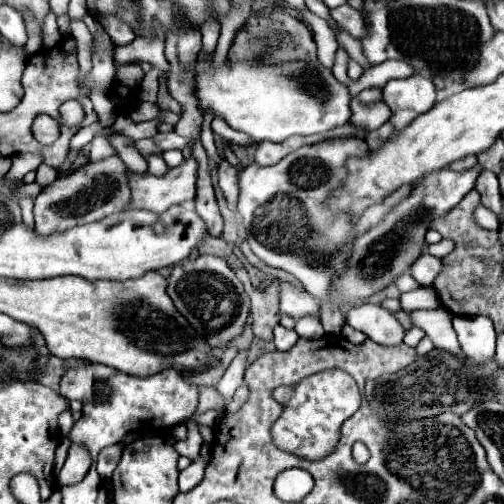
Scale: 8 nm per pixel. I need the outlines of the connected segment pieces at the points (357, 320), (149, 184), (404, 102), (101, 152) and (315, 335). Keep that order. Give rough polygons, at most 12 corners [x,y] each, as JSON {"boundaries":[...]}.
{"boundaries":[[[381,305],[345,313],[345,323],[379,345],[399,345],[405,329]],[[197,161],[131,173],[127,209],[163,213],[195,197]],[[419,73],[391,79],[383,101],[395,131],[435,105],[435,85]],[[107,137],[91,141],[89,163],[117,155]],[[319,315],[297,319],[301,339],[325,335]]]}

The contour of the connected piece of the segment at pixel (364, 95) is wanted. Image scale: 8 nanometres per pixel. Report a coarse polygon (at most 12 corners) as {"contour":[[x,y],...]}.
{"contour":[[365,89],[357,95],[363,105],[381,101],[381,89]]}

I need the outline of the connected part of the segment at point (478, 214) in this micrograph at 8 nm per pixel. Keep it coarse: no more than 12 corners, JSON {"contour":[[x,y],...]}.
{"contour":[[485,205],[475,209],[475,223],[489,231],[499,229],[499,219]]}

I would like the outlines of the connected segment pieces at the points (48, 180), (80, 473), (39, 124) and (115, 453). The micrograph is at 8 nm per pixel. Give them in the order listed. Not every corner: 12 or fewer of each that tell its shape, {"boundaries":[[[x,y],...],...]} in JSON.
{"boundaries":[[[43,163],[37,169],[41,187],[51,185],[57,179],[57,171]],[[81,445],[69,447],[59,473],[61,485],[79,483],[91,467],[91,455]],[[47,115],[33,121],[35,135],[53,139],[59,123]],[[105,447],[97,459],[97,471],[111,477],[123,447]]]}

